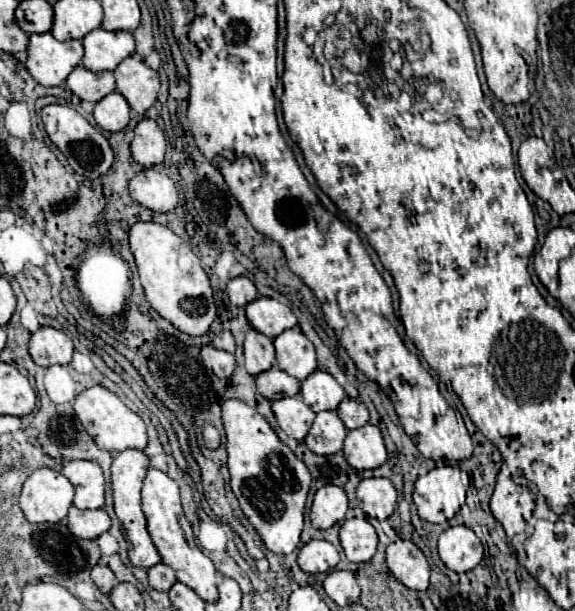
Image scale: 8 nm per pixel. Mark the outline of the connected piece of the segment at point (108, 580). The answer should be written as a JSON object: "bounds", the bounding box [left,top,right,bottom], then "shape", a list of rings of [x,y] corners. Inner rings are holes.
{"bounds":[92,565,118,595],"shape":[[[96,565],[92,569],[92,581],[96,583],[96,587],[104,593],[104,595],[110,595],[110,591],[114,589],[114,585],[118,583],[112,569],[110,567],[104,567],[104,565]]]}

